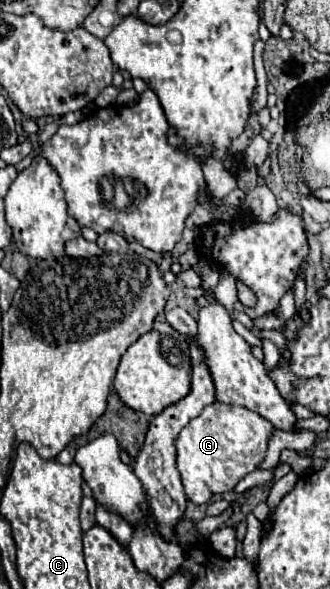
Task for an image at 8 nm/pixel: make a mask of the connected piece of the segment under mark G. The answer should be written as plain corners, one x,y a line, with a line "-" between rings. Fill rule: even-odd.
220,402
204,408
202,414
194,418
176,440
176,462
188,500
194,504
206,504
214,494
234,490
234,486
246,474
260,468
262,460
266,458
266,444
270,434
272,424
248,408

